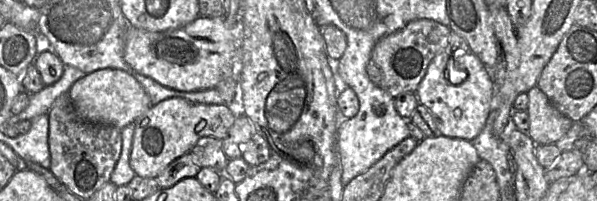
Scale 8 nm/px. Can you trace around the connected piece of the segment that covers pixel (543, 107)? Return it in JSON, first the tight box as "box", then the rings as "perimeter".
{"box":[527,85,574,146],"perimeter":[[[537,85],[527,94],[529,97],[527,133],[536,146],[555,144],[570,130],[574,122],[559,112]]]}

